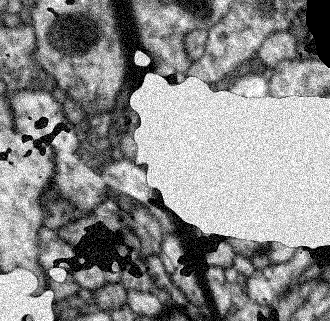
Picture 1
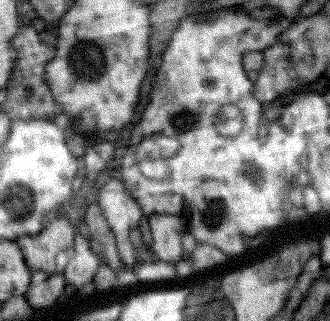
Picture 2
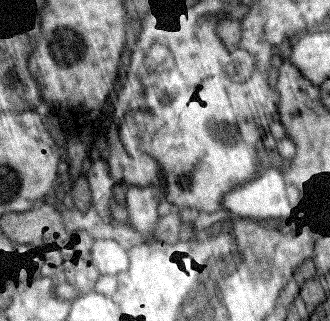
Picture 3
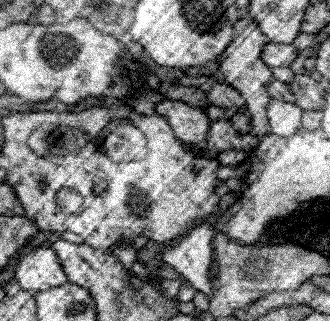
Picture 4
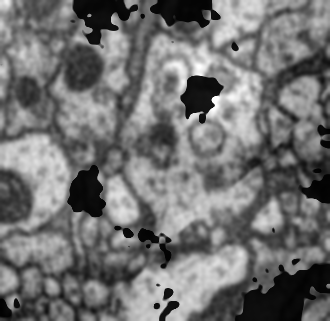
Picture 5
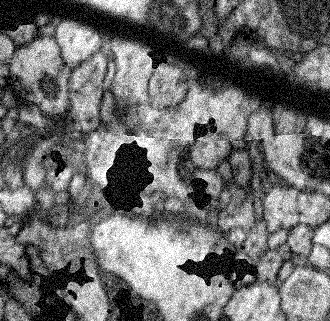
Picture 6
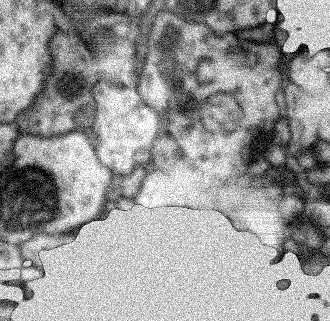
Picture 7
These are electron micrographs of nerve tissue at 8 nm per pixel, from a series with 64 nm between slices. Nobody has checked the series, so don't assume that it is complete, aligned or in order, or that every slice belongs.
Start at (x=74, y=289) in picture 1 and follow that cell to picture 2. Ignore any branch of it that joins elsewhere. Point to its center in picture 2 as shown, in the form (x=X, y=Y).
(x=44, y=294)

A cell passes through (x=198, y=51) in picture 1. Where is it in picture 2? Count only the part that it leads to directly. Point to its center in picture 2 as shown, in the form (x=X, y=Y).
(x=253, y=61)

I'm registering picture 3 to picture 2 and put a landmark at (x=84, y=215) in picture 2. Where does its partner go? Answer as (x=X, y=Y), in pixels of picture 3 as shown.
(x=72, y=198)

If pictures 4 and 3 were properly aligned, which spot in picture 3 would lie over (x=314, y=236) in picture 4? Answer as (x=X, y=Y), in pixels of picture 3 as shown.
(x=216, y=311)

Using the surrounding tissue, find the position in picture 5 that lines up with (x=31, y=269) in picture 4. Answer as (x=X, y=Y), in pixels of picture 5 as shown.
(x=303, y=91)

